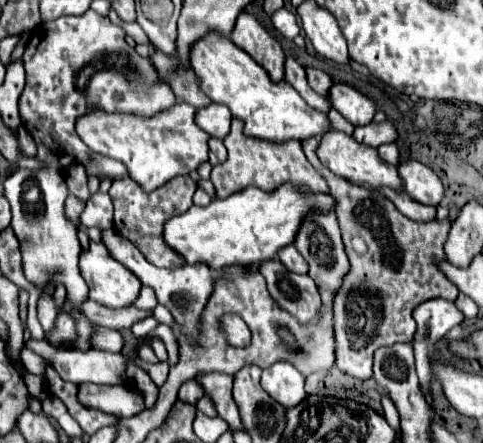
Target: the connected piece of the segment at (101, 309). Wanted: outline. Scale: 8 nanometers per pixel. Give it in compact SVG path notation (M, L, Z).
M84 301L78 311L90 319L92 323L96 325L104 325L104 327L110 327L110 329L130 329L132 323L144 319L144 317L150 317L152 311L140 311L136 307L126 307L126 309L110 309L110 307L104 307L104 305L98 305L94 301Z

